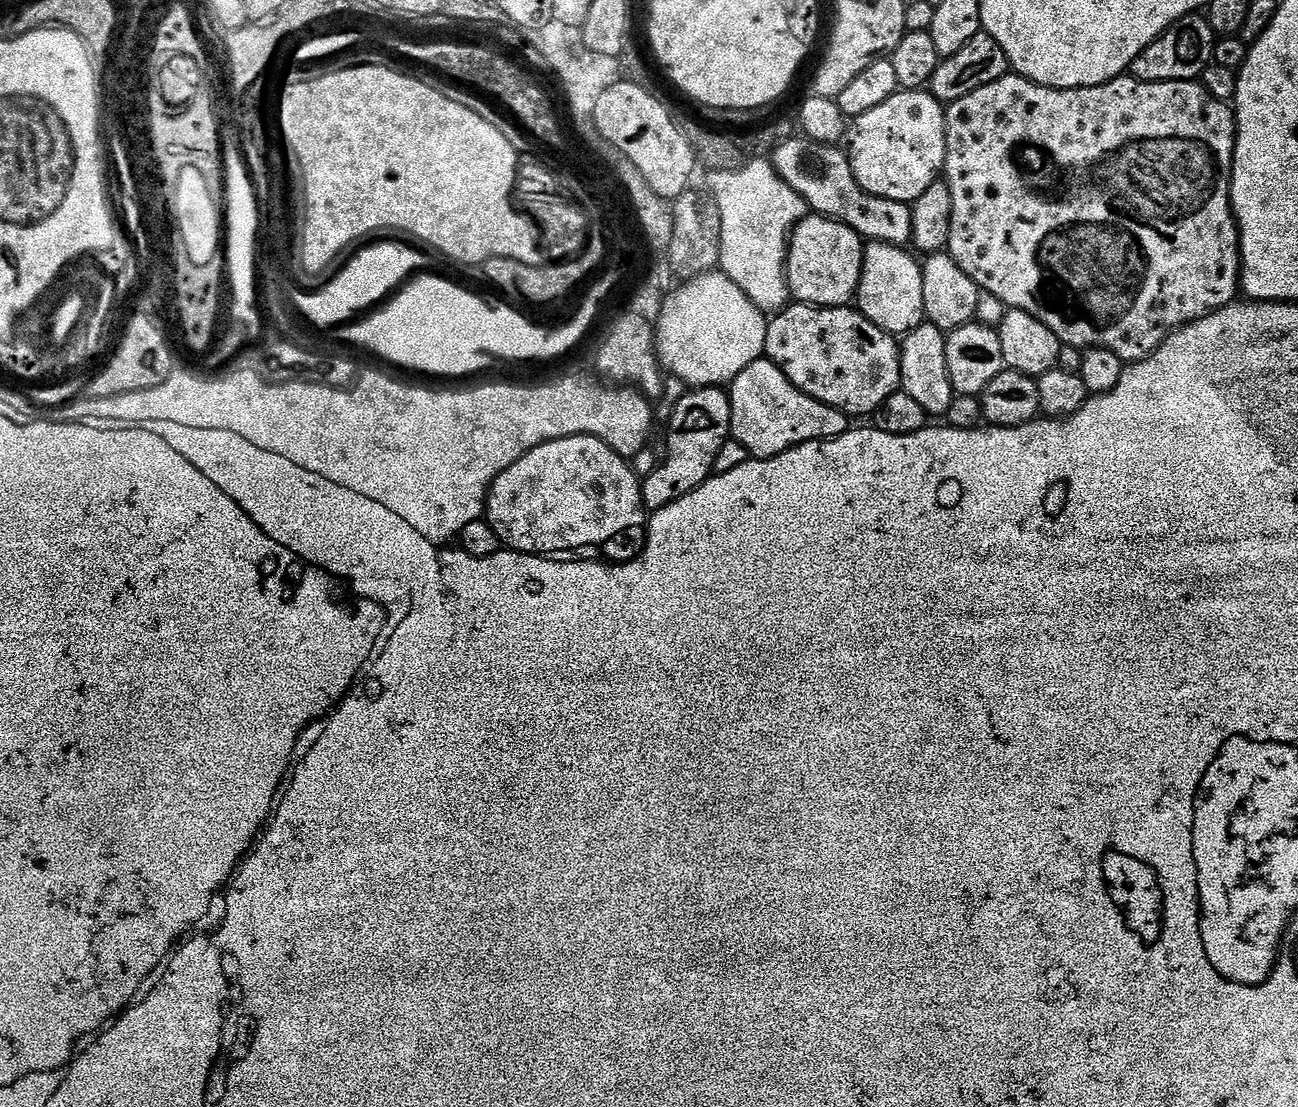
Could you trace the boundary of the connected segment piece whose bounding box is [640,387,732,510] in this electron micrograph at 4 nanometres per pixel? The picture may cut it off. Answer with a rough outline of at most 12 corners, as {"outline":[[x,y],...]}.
{"outline":[[723,387],[673,406],[668,453],[640,485],[648,510],[707,482],[732,435]]}

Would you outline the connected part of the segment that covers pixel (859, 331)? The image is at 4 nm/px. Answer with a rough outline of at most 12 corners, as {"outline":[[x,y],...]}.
{"outline":[[789,303],[764,356],[849,418],[901,391],[897,337]]}

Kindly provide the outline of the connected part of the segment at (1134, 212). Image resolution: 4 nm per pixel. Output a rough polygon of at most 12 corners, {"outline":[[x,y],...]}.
{"outline":[[1009,74],[944,113],[949,256],[1144,360],[1233,303],[1236,114]]}

